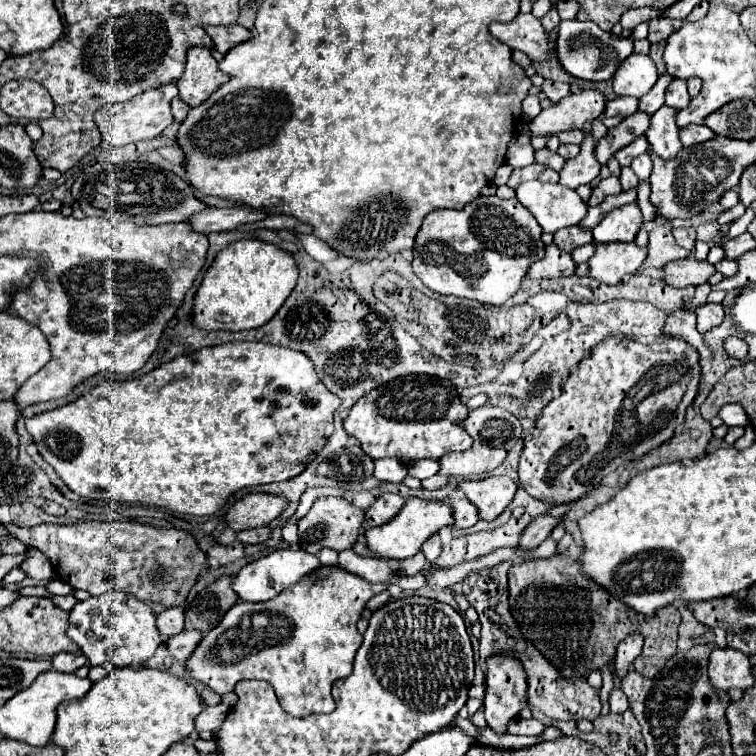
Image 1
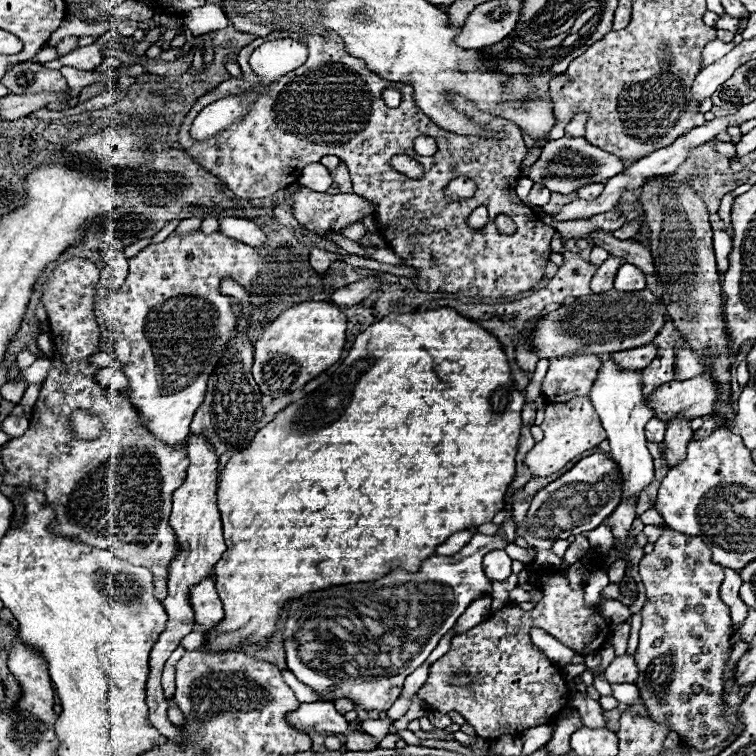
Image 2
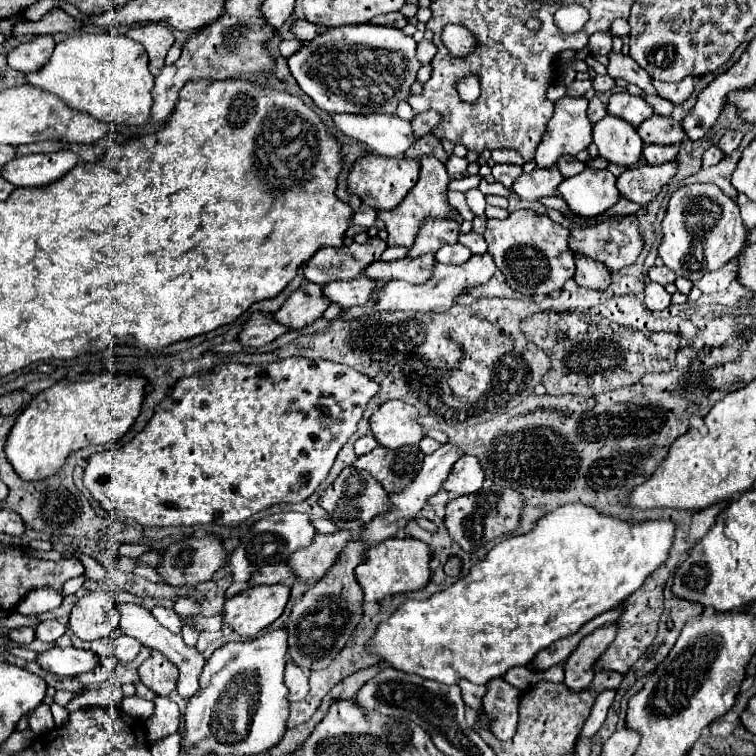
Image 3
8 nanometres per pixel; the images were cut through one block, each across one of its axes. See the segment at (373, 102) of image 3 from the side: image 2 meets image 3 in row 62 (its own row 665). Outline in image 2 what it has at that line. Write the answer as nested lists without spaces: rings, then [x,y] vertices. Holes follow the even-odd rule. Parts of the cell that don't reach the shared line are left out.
[[[474,534],[456,556],[432,556],[422,564],[420,572],[394,570],[376,582],[332,586],[288,602],[288,618],[282,634],[288,668],[300,682],[320,694],[322,700],[334,702],[338,698],[348,698],[366,712],[386,712],[400,696],[404,678],[424,664],[428,654],[456,624],[468,604],[484,594],[492,594],[492,582],[482,572],[482,558],[486,552],[504,550],[506,546],[508,540],[500,536]]]

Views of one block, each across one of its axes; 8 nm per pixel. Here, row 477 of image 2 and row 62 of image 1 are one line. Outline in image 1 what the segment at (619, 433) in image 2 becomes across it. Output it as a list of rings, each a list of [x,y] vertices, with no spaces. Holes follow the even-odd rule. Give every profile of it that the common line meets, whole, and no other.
[[[630,54],[620,66],[618,72],[612,76],[614,92],[618,96],[636,96],[642,98],[652,90],[658,80],[656,66],[650,56],[646,54]]]

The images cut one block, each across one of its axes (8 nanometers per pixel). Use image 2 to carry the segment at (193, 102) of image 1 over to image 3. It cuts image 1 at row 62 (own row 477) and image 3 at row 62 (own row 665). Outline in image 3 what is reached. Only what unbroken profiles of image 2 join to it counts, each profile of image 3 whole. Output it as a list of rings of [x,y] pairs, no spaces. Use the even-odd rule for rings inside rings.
[[[146,24],[138,28],[130,28],[126,32],[128,38],[140,42],[146,48],[146,54],[150,58],[150,72],[158,76],[164,68],[164,58],[170,46],[174,44],[174,34],[164,24]]]

